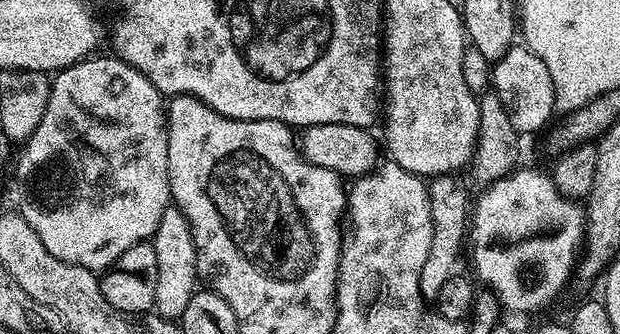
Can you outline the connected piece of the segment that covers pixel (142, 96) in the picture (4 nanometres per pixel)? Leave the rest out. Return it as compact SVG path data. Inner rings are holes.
M87 57L81 63L73 63L71 67L65 67L63 71L59 71L53 76L44 117L40 117L40 125L36 125L36 129L32 133L31 139L34 140L34 143L31 143L29 139L25 142L29 147L38 147L38 155L42 155L42 159L54 159L54 155L58 155L58 159L66 159L66 163L62 163L62 167L66 167L66 171L58 171L58 175L54 175L54 179L50 179L50 183L75 183L76 186L62 187L62 203L58 203L58 187L24 187L26 203L20 207L20 213L26 218L28 225L32 225L32 229L36 229L40 241L44 241L44 249L48 249L48 253L52 253L52 257L60 257L60 261L68 261L72 265L86 267L95 273L113 267L114 262L128 249L132 249L138 243L147 242L160 225L160 217L164 217L164 209L171 206L172 203L170 178L168 177L168 133L166 132L168 107L164 102L164 96L158 92L156 85L152 85L152 81L148 81L148 77L144 77L144 73L140 73L124 60L117 57L98 58ZM70 159L82 159L82 163L86 163L86 159L90 159L90 175L70 175Z

